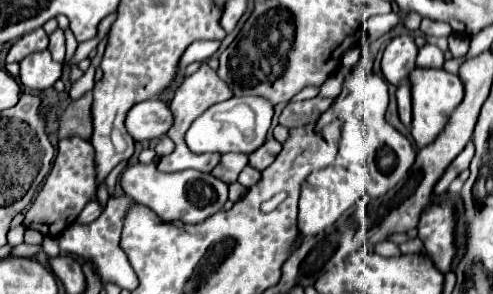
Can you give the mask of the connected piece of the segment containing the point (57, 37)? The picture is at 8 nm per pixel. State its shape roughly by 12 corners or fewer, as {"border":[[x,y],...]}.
{"border":[[60,29],[50,35],[48,51],[54,61],[64,61],[64,35]]}

